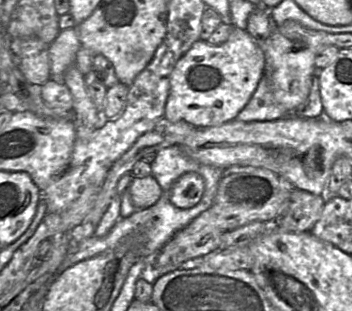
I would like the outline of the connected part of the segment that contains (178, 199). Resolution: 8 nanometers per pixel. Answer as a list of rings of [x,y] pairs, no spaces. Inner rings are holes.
[[[196,172],[183,174],[168,191],[170,202],[180,208],[189,209],[196,206],[205,191],[203,178]]]

